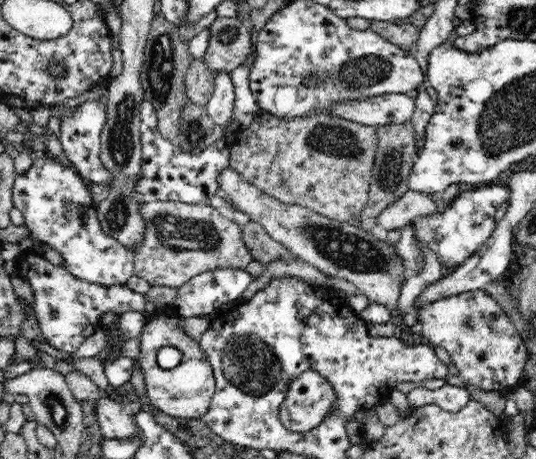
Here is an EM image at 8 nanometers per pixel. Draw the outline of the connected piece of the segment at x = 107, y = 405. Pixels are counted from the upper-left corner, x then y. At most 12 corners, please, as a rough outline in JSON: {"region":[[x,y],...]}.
{"region":[[109,398],[97,400],[105,438],[137,438],[133,416]]}

